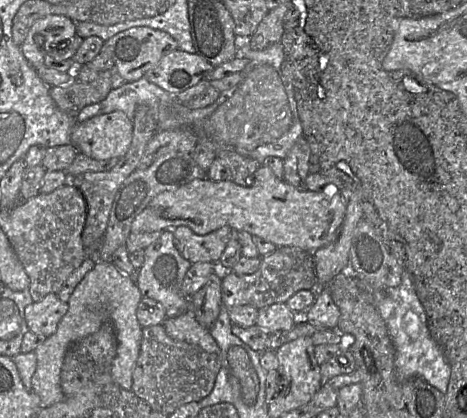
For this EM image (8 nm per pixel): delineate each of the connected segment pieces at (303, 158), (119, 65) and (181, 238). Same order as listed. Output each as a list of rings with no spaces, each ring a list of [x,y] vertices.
[[[300,136],[283,159],[283,179],[298,190],[307,190],[305,182],[309,174],[311,155],[312,151],[307,139],[304,136]]]
[[[146,26],[122,31],[106,40],[102,47],[126,82],[140,79],[165,55],[177,49],[178,43],[171,35]]]
[[[187,226],[173,228],[175,245],[192,264],[218,262],[230,240],[231,232],[230,226],[221,227],[206,235],[198,235]]]

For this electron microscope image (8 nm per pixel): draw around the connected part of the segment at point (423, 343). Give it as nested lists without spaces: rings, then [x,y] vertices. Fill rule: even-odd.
[[[404,271],[402,282],[397,287],[373,293],[377,309],[386,323],[395,348],[395,372],[399,379],[422,377],[443,394],[446,393],[451,375],[451,367],[441,347],[432,338],[425,309],[420,302],[411,275]]]

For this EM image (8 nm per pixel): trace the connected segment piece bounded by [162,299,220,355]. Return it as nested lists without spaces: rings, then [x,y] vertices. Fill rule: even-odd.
[[[189,299],[189,309],[183,312],[180,315],[175,317],[167,317],[162,323],[167,335],[174,340],[184,341],[189,344],[200,347],[202,350],[211,353],[211,354],[220,354],[220,348],[217,345],[216,341],[212,337],[210,331],[207,328],[204,328],[199,324],[195,318],[193,310],[190,308],[190,299]]]

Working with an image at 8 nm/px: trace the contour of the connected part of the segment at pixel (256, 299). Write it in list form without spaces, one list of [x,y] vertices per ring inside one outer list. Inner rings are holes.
[[[279,247],[263,256],[259,269],[249,275],[237,275],[232,271],[223,274],[221,298],[227,309],[235,306],[251,306],[257,310],[273,304],[283,304],[301,290],[316,288],[314,252],[297,247]]]

